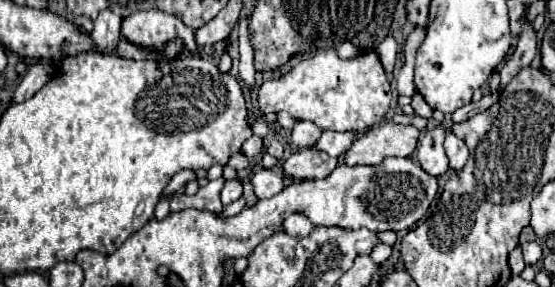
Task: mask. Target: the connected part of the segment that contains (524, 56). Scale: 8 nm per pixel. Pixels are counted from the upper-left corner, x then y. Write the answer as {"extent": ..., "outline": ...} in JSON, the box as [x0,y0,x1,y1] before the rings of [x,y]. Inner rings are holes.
{"extent":[499,22,537,88],"outline":[[[525,22],[523,24],[523,32],[519,34],[519,42],[517,42],[517,48],[513,52],[513,56],[505,62],[505,66],[499,70],[499,76],[501,76],[501,88],[505,84],[509,84],[509,80],[513,80],[513,76],[531,64],[531,60],[535,58],[535,52],[537,52],[537,40],[535,40],[535,30],[531,26],[531,22]]]}

